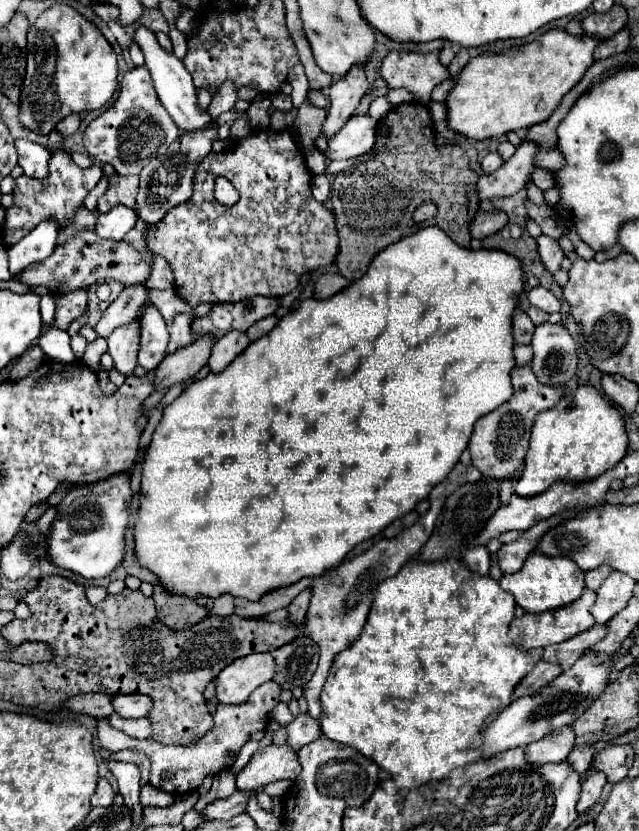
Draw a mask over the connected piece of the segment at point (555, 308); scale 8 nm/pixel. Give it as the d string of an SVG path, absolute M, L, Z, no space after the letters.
M544 286L532 288L530 294L528 294L528 302L530 302L532 306L548 312L548 314L550 314L550 312L560 312L560 300L558 300L550 290L546 290Z

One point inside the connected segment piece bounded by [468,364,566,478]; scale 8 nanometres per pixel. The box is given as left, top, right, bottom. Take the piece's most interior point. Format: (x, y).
(500, 439)

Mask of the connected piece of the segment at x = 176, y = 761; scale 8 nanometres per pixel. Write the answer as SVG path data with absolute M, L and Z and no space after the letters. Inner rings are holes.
M266 682L266 684L258 686L244 704L236 704L236 706L218 704L216 714L214 714L214 728L204 738L194 742L192 746L178 746L178 744L166 746L156 740L136 740L136 738L126 736L124 732L112 728L106 718L98 720L98 738L100 738L102 748L106 748L106 750L134 748L138 752L144 752L152 762L150 784L172 796L184 796L184 794L194 792L206 776L210 776L210 774L214 776L222 770L228 770L234 764L236 756L240 754L240 748L250 740L250 736L258 730L266 730L266 726L270 722L268 714L278 704L280 692L282 692L282 688L276 686L276 682Z

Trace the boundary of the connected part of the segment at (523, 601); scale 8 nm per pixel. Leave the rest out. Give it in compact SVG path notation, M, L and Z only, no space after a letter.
M532 552L522 570L502 576L500 586L502 590L512 592L516 598L516 604L520 604L526 612L542 614L548 610L562 608L574 602L576 598L580 598L584 590L584 572L570 558L562 558L562 556L552 558L540 552Z

